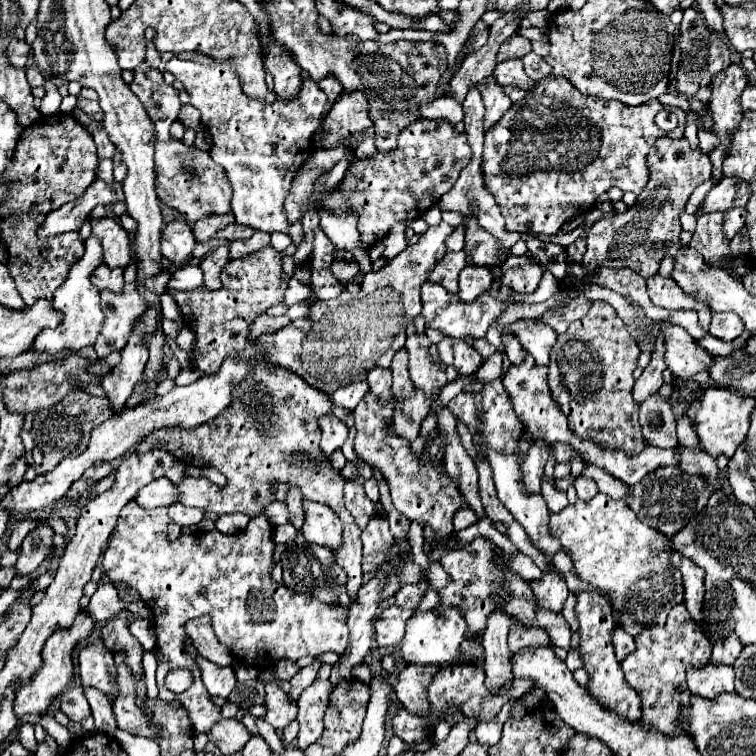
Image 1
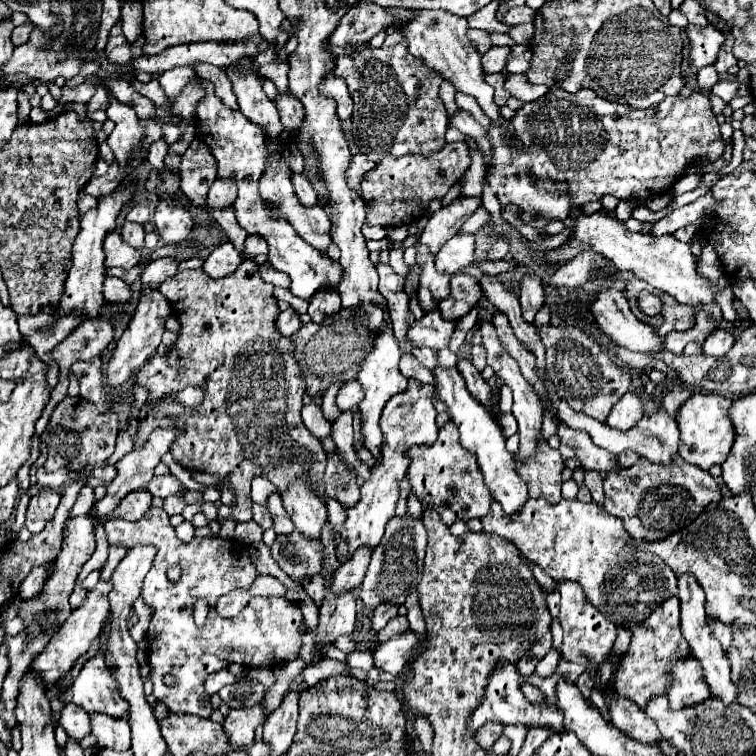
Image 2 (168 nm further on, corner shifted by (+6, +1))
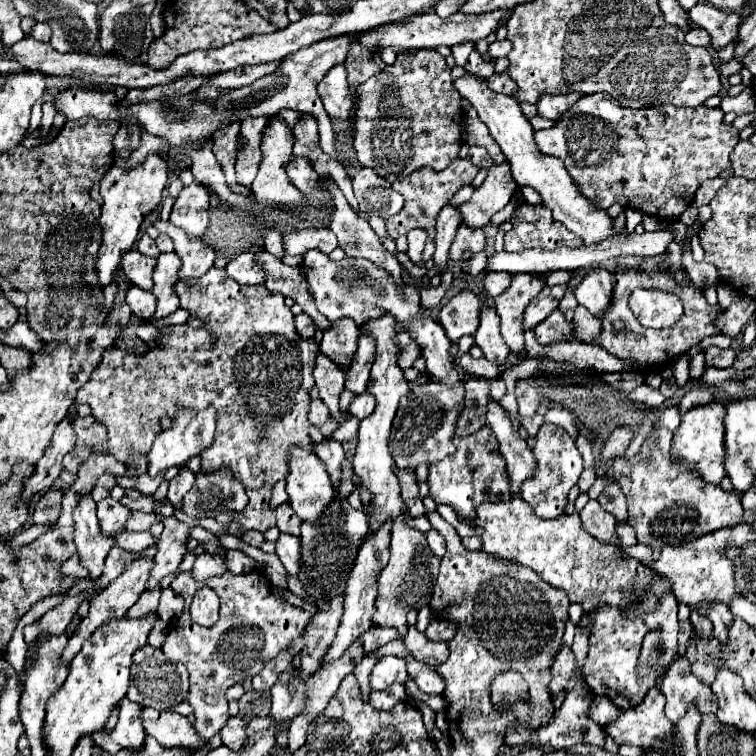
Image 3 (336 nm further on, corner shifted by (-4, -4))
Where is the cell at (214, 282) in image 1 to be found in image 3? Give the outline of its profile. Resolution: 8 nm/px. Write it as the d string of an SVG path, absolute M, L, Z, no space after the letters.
M244 252L236 256L226 264L224 270L232 280L238 280L240 284L262 284L266 280L264 272L258 268L258 264L254 264L252 252Z

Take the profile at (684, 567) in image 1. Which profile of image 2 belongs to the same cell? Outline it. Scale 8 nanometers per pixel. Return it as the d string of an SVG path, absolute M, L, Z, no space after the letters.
M692 575L678 577L678 597L680 597L680 629L682 629L682 635L686 637L688 645L690 645L692 657L696 657L702 665L702 677L710 689L710 695L720 699L726 705L734 703L738 691L730 679L728 657L726 657L726 651L722 651L722 645L718 643L718 639L714 639L714 635L706 623L704 591L702 591L702 587L698 587L698 581Z

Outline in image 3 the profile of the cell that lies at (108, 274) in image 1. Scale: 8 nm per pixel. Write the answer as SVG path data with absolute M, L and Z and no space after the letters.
M136 286L128 288L128 292L126 292L126 304L132 308L132 312L136 316L142 316L144 320L150 318L154 314L154 310L156 310L156 298L152 296L152 292L136 288Z

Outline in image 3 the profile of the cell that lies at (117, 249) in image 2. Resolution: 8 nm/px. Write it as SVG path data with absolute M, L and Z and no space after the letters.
M126 250L122 254L120 266L132 284L144 290L152 288L152 270L156 266L156 258L148 258L136 250Z

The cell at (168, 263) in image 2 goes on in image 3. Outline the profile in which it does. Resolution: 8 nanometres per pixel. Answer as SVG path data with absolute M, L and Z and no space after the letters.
M170 222L166 224L170 226L166 234L174 240L174 252L180 256L182 262L178 276L184 280L184 278L198 278L206 274L216 260L216 252L210 246L206 246L200 238L192 238L184 234L180 228L172 226Z

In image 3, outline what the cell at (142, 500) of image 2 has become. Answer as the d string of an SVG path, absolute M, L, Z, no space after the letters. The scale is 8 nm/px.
M104 498L98 502L98 524L100 524L100 530L108 536L112 536L112 532L118 532L120 528L124 528L130 514L132 514L132 510L128 510L114 498Z

